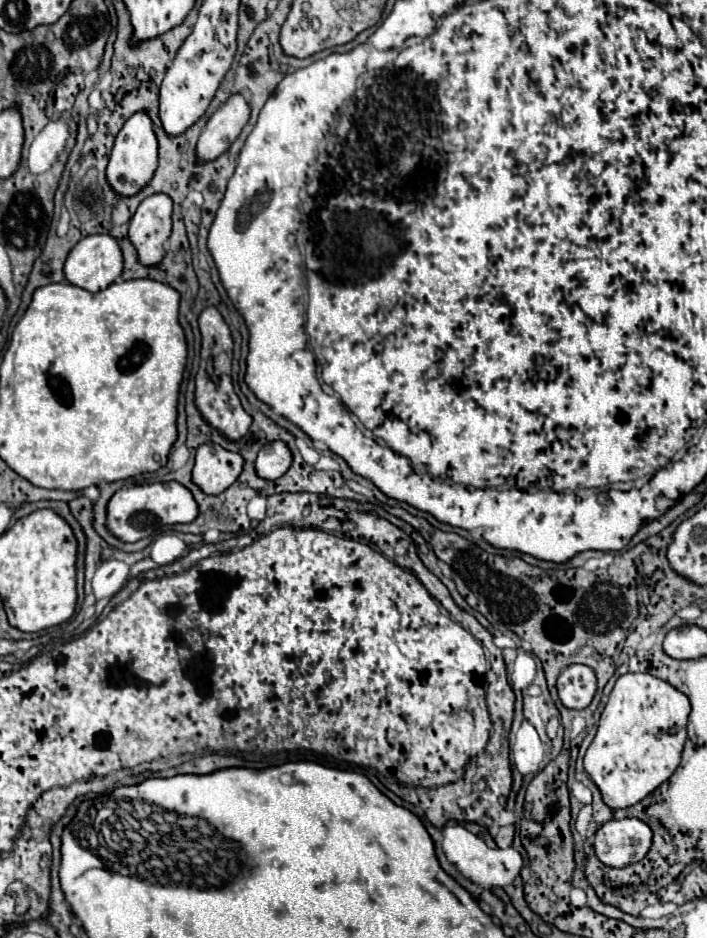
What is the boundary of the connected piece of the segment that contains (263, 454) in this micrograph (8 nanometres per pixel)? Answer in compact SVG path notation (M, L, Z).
M272 441L264 445L256 459L256 471L262 479L278 479L292 465L292 453L282 441Z

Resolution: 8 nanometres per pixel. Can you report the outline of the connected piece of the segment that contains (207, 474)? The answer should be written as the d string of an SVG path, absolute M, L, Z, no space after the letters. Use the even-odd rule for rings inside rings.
M200 445L192 471L194 483L208 495L226 491L242 473L244 459L240 453L226 451L220 445Z

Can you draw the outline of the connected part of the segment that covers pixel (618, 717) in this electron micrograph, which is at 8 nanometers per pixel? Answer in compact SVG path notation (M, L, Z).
M626 673L620 675L612 693L610 701L606 703L598 733L594 741L590 743L586 757L584 757L584 769L590 775L590 779L598 785L602 791L604 803L612 809L624 809L630 805L636 805L646 795L650 795L656 787L660 787L680 765L680 755L686 743L686 721L690 713L690 701L682 691L672 687L670 683L652 677L648 673Z

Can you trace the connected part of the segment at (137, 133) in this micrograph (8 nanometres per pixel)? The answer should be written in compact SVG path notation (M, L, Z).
M138 111L120 129L112 155L110 155L110 161L108 161L106 175L116 193L136 195L144 185L148 185L156 167L158 167L158 139L156 139L154 127L152 127L146 111Z

